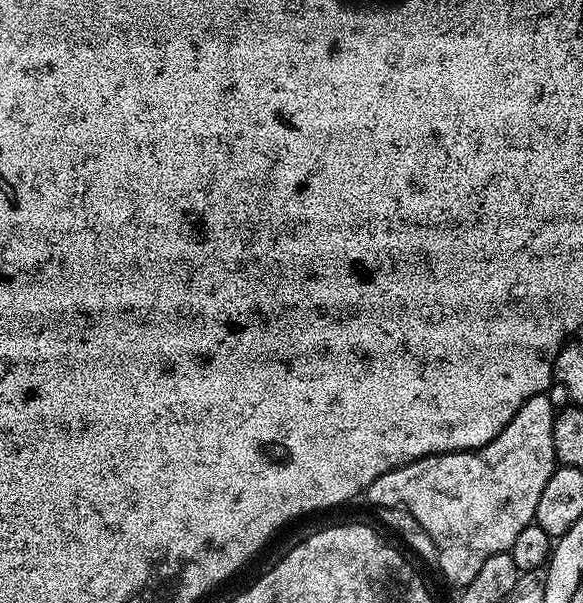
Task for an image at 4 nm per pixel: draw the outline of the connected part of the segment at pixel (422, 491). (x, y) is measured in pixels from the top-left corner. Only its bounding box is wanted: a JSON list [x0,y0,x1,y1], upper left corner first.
[365,393,557,587]

